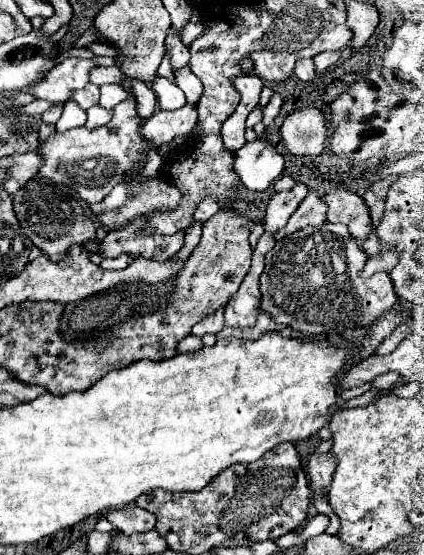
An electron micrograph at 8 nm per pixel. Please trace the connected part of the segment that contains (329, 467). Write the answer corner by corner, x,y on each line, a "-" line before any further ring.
314,453
308,461
308,471
310,471
310,487
314,493
322,493
326,495
332,483
332,473
334,473
334,459
330,457
330,453

